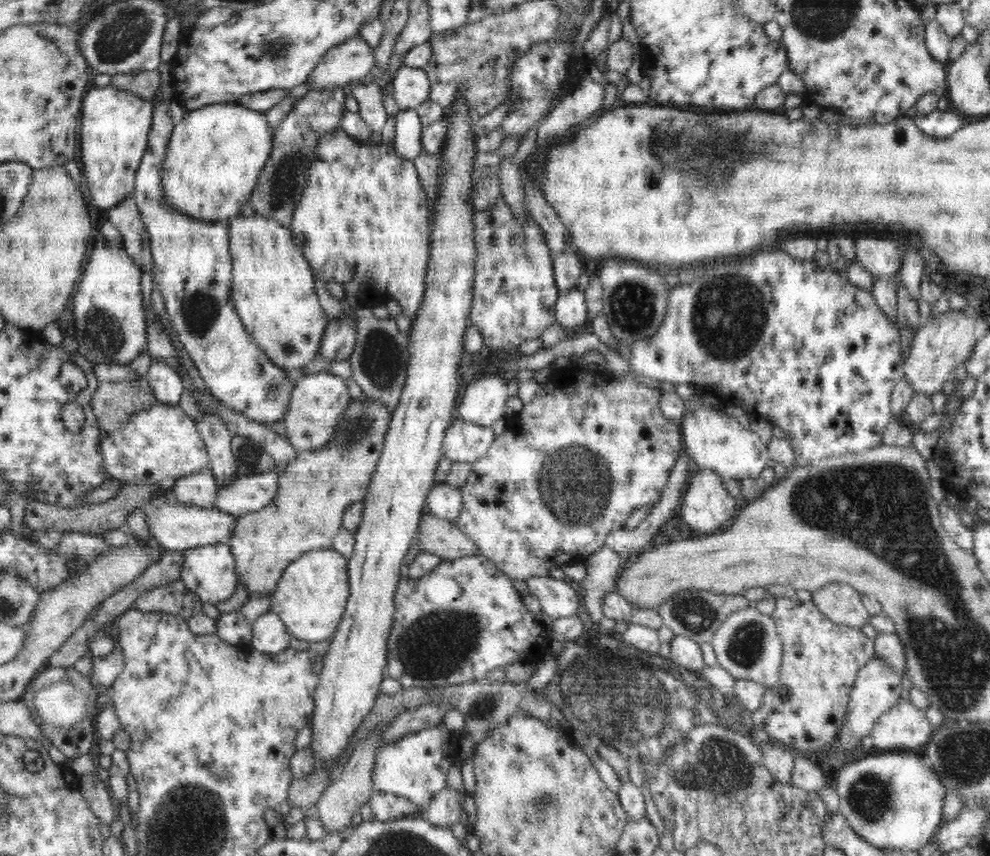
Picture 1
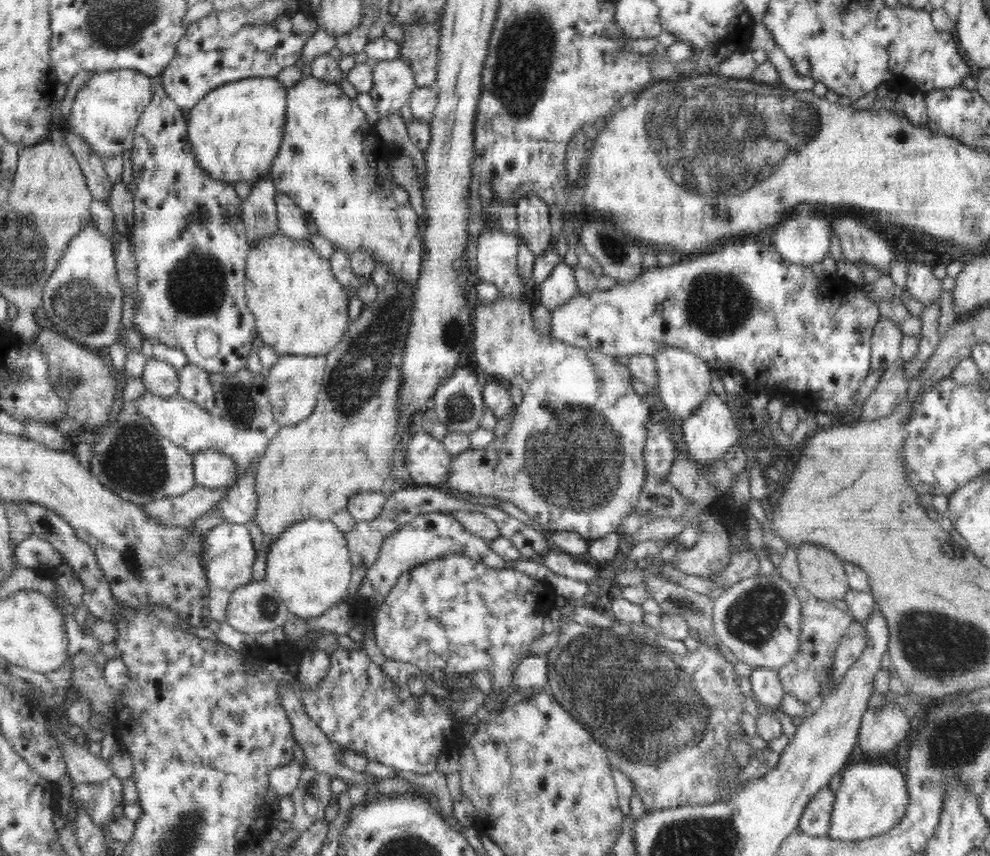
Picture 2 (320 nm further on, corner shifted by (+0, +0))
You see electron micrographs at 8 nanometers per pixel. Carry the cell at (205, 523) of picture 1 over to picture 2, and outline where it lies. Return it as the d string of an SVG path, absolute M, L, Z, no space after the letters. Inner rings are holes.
M249 467L244 476L216 504L214 509L222 515L222 521L249 526L258 508L258 495L255 489L256 469Z

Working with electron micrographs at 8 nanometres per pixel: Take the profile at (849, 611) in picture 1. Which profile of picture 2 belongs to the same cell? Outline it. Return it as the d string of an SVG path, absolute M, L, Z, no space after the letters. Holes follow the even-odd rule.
M802 543L796 550L801 586L824 601L844 601L850 589L843 562L836 553L814 543Z

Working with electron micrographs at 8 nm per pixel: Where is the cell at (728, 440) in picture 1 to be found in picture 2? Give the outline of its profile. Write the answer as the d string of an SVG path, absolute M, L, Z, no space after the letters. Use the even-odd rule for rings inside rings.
M660 347L653 357L656 361L658 379L657 394L662 398L667 415L672 414L674 419L683 422L703 403L710 392L713 392L710 367L704 363L702 358L690 353L688 349Z

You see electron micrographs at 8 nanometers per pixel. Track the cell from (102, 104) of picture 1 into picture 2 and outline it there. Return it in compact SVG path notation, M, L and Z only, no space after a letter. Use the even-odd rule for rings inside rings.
M130 68L94 72L76 93L70 117L64 127L79 134L102 160L110 155L122 155L133 148L139 119L152 100L151 79Z

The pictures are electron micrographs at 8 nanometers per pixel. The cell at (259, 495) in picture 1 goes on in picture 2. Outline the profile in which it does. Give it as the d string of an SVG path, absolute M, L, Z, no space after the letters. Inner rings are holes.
M203 448L193 454L195 484L206 488L226 487L230 490L238 480L236 463L226 454L214 448Z

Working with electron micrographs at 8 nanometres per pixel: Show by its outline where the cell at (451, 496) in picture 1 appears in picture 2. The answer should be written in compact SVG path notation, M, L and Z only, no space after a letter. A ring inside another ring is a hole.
M417 428L405 447L404 462L411 484L434 487L444 485L451 457L443 441Z

